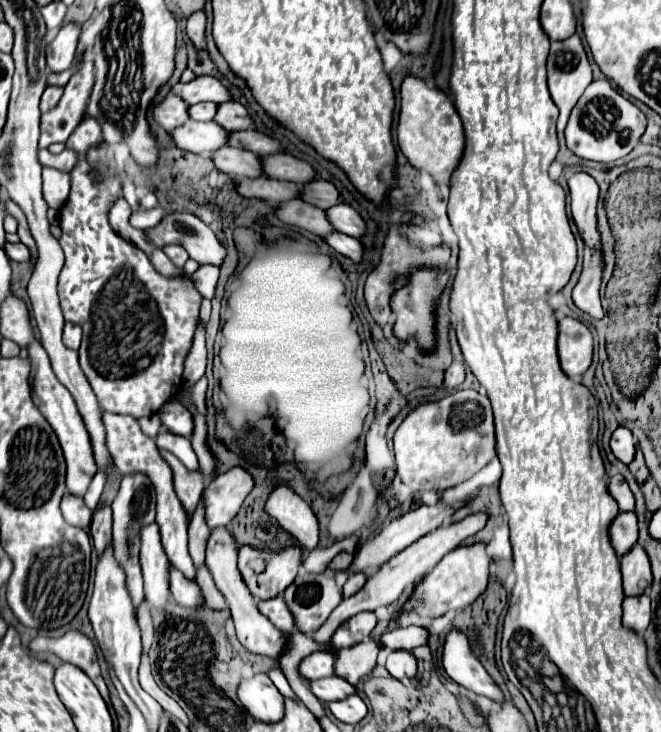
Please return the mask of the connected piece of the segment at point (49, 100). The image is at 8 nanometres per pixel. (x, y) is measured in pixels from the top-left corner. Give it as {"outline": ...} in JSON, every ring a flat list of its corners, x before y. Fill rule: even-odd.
{"outline":[[48,85,46,91,44,91,44,95,42,95,42,101,40,101,40,111,46,113,46,111,54,109,56,103,60,101,62,93,64,93,64,91,62,91,60,87,52,87,52,85]]}

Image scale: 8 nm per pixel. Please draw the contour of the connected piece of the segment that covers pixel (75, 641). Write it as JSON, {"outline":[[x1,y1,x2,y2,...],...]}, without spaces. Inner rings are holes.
{"outline":[[68,631,66,635,58,637,58,639,48,639,48,637,36,637,28,644,31,653,42,653,42,651,52,651,56,653,60,659,64,659,64,663,72,663,78,669,82,669,92,683,98,687,98,691,102,693,102,697,108,701,108,689,104,679,100,677,100,665,98,665,98,657,96,657,96,649,92,645,92,641,80,633,80,631]]}

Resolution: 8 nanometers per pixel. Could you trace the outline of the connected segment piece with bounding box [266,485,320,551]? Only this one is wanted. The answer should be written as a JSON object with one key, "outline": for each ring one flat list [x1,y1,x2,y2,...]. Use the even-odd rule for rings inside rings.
{"outline":[[282,485,272,491,266,503,266,513,270,515,272,523,294,535,310,551,318,547,320,527,316,515,312,513,308,503,304,503,296,493,292,493,290,487]]}

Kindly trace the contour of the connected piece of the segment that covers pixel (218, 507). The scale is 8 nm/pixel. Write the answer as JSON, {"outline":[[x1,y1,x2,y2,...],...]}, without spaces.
{"outline":[[234,467,216,479,212,479,202,493,202,503,206,509,206,525,210,529,228,525,228,521,238,513,242,501,250,493,254,481,248,471]]}

